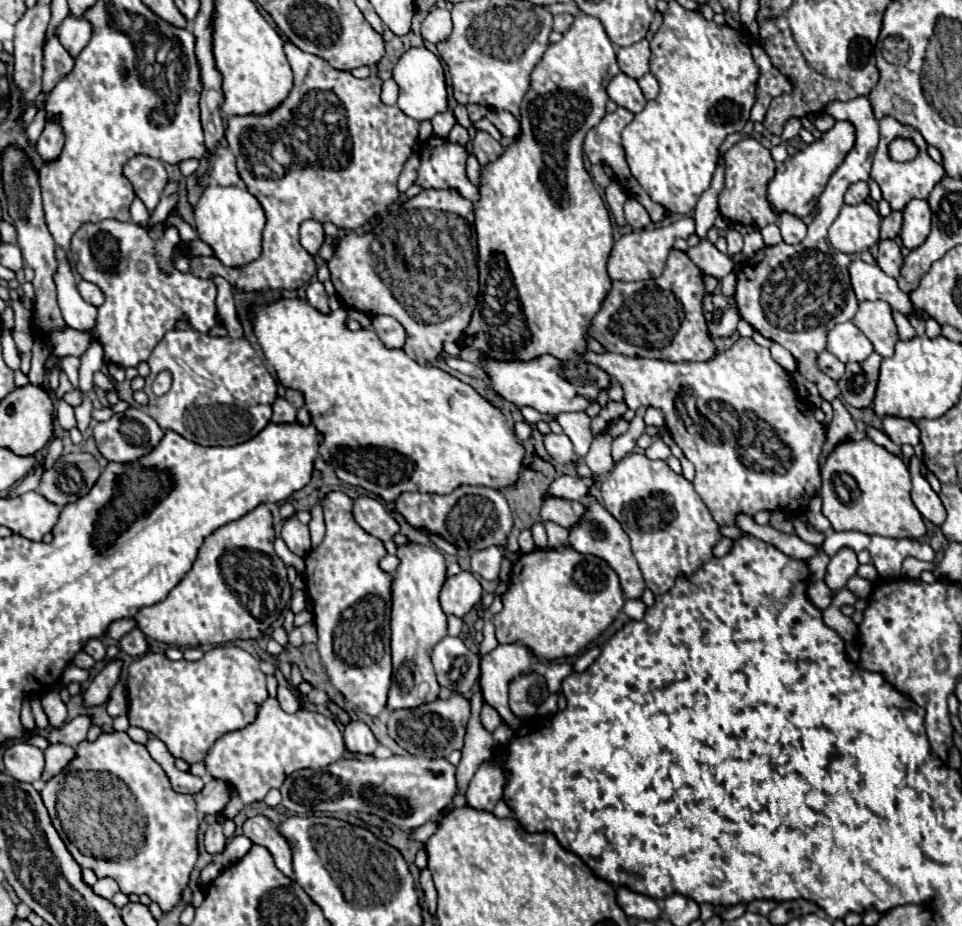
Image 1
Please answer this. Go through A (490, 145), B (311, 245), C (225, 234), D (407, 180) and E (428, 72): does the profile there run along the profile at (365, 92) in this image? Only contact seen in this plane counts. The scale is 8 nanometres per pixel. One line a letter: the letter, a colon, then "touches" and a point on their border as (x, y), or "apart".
A: apart
B: touches (298, 235)
C: touches (262, 233)
D: touches (401, 172)
E: touches (405, 113)

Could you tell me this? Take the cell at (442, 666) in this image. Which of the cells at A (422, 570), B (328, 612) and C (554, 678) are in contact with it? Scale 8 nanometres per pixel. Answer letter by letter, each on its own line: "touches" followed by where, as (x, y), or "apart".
A: touches (432, 663)
B: apart
C: apart

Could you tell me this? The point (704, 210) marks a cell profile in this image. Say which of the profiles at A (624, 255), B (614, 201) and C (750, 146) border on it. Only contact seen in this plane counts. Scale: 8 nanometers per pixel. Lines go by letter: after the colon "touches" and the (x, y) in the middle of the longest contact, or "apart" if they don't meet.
A: touches (694, 222)
B: apart
C: touches (722, 187)

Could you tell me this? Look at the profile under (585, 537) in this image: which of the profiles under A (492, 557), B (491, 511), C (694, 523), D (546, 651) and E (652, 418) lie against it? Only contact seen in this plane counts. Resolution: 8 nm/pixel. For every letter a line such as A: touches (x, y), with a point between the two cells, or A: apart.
A: apart
B: apart
C: touches (629, 539)
D: touches (603, 561)
E: apart

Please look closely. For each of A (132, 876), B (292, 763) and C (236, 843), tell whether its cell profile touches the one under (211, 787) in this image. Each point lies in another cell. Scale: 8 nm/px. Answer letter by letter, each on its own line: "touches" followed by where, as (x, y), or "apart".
A: touches (196, 805)
B: touches (219, 781)
C: apart

